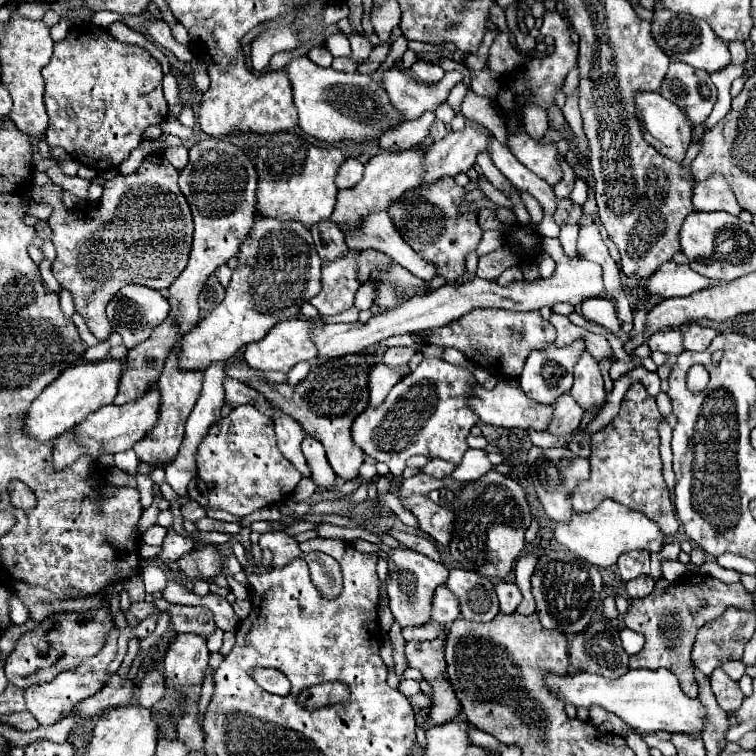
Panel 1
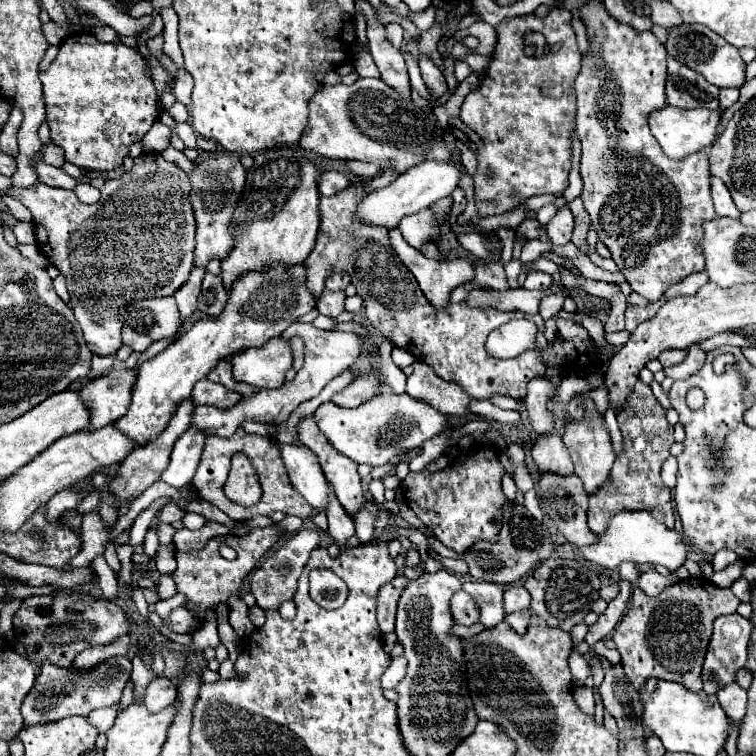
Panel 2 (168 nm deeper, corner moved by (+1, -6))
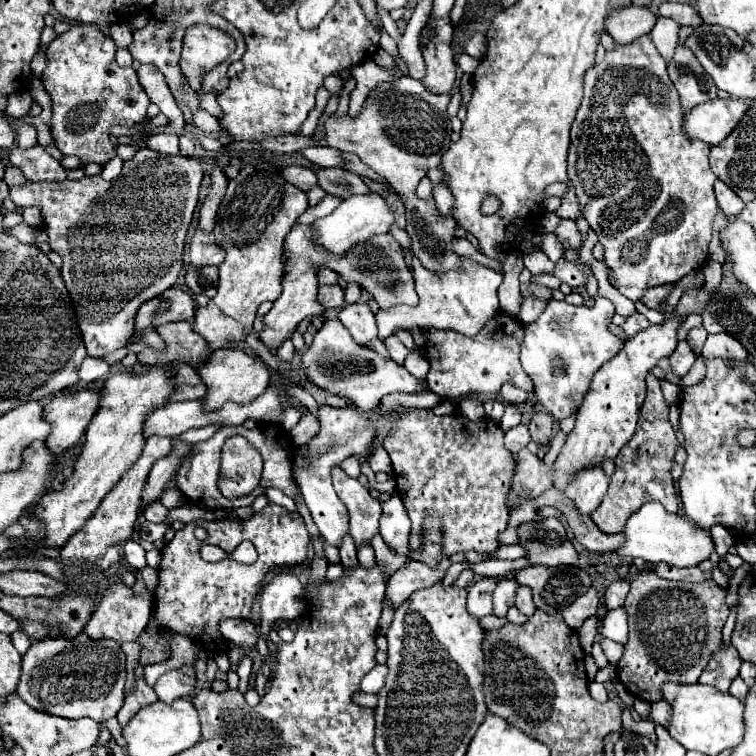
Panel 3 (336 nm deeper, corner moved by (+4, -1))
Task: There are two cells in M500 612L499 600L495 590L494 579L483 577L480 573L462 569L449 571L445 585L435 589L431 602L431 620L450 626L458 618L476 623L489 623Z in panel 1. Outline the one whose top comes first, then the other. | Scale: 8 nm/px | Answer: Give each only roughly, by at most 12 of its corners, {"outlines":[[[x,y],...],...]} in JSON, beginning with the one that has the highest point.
{"outlines":[[[449,571],[445,588],[462,618],[489,623],[500,612],[494,579]],[[445,585],[436,588],[431,620],[448,627],[462,613]]]}

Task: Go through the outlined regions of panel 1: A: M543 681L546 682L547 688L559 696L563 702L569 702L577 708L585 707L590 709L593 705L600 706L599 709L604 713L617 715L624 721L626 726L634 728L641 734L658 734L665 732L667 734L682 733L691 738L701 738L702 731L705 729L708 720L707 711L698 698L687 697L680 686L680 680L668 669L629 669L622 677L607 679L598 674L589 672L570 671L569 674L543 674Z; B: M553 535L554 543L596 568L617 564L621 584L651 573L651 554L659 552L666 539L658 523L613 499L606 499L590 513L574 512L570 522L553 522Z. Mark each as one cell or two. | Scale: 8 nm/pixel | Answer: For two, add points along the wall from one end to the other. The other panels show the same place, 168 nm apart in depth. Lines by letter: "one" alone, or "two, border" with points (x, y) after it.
A: one
B: two, border (651, 553), (645, 550), (629, 550), (616, 560), (617, 563)

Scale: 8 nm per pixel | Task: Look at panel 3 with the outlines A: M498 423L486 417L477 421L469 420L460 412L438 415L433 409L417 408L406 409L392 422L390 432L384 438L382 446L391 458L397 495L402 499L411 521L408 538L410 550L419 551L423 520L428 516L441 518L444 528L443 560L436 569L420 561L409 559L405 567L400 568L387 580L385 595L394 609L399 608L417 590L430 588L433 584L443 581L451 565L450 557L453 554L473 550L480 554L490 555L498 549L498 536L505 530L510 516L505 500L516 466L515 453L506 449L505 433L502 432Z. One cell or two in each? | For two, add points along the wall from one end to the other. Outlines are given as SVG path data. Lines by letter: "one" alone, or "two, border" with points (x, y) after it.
A: one

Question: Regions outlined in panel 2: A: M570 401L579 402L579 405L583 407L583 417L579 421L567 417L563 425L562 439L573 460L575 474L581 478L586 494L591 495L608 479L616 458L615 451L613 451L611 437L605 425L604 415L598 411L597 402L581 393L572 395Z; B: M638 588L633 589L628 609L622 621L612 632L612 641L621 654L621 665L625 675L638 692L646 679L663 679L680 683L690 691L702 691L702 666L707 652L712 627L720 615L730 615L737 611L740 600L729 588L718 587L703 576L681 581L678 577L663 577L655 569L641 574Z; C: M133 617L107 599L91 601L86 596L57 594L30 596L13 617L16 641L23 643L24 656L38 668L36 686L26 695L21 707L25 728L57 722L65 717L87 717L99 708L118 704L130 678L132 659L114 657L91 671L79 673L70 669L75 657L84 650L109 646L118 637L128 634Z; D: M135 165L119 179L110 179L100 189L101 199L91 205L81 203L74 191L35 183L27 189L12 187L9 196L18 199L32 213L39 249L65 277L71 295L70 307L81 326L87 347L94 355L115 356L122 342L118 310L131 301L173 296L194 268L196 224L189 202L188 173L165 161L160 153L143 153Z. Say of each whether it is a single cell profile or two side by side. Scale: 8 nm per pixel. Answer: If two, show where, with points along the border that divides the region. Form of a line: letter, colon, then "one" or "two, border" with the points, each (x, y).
A: one
B: two, border (680, 580), (665, 586), (656, 595), (651, 597), (637, 588)
C: two, border (69, 668), (52, 665), (47, 661), (39, 669)
D: one

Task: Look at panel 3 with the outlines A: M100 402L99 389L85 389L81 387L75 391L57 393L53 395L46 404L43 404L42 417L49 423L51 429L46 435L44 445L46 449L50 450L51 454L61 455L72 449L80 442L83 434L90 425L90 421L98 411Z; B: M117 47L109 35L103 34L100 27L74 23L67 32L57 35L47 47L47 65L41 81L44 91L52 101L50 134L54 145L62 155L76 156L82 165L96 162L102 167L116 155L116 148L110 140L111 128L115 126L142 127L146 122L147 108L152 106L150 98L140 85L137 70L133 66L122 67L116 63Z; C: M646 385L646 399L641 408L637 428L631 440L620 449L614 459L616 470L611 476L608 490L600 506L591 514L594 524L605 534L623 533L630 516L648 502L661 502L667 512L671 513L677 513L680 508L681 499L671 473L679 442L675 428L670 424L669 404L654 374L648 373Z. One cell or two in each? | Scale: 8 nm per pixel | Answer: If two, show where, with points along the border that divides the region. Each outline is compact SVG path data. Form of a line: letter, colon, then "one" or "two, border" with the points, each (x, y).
A: one
B: one
C: one

